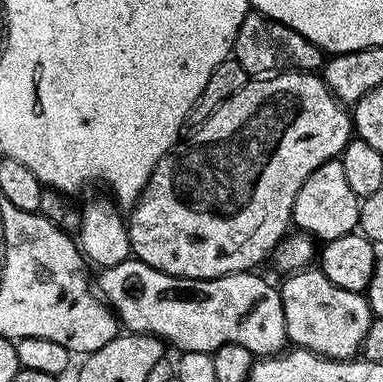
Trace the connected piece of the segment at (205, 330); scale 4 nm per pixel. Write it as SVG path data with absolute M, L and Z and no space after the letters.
M129 258L119 264L103 267L96 276L96 288L101 299L110 305L111 312L127 332L139 332L149 336L159 336L167 345L182 348L187 352L215 352L225 344L244 346L256 358L265 358L281 353L287 347L284 326L284 306L282 293L274 288L257 271L237 272L211 280L189 280L183 276L164 274L142 260Z

